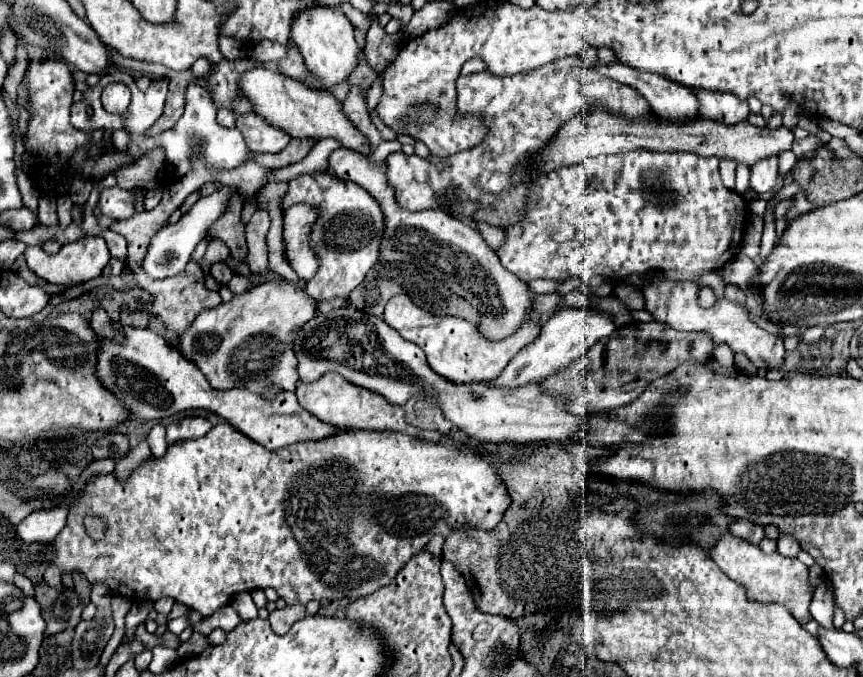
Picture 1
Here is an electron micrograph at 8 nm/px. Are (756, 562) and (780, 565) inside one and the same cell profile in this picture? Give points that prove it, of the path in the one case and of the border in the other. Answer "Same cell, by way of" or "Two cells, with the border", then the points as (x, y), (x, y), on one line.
Same cell, by way of (768, 565)

